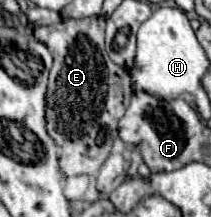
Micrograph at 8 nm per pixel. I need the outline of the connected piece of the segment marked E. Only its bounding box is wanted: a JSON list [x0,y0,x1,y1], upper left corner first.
[34,17,126,175]

